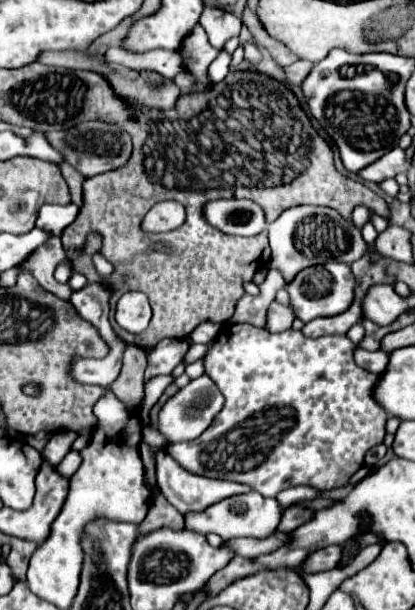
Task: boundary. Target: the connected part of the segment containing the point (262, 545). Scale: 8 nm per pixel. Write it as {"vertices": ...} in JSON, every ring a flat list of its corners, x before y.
{"vertices":[[276,531,266,539,232,539,232,541,226,541,226,545,230,545,238,555,248,557,248,559,276,551,278,547,284,547,284,543,290,543,290,533,282,533,282,531]]}

